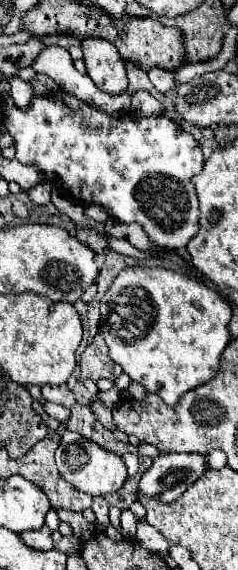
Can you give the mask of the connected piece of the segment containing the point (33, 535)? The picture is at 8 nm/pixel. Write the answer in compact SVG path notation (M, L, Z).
M43 526L39 530L29 530L29 532L21 532L21 540L33 548L33 550L51 550L53 548L53 540L51 540L51 530L49 526Z

